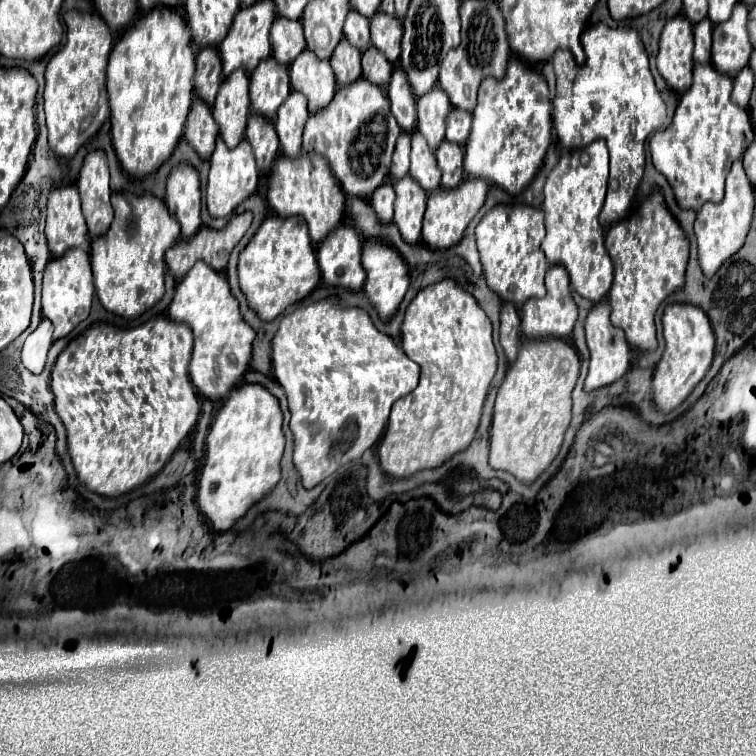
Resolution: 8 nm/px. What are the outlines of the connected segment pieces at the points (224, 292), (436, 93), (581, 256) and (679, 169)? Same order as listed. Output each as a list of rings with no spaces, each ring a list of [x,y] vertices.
[[[196,262],[178,282],[168,312],[172,320],[188,324],[194,332],[194,350],[188,368],[192,384],[210,400],[224,398],[246,372],[254,340],[254,330],[242,318],[226,276],[212,270],[206,262]]]
[[[440,86],[430,90],[428,94],[424,94],[424,98],[418,98],[416,102],[416,110],[418,110],[416,126],[424,134],[432,150],[436,150],[436,146],[440,146],[440,142],[444,140],[446,118],[450,108],[452,104],[448,96],[444,94],[444,90],[440,90]]]
[[[592,142],[592,146],[586,148],[586,154],[590,160],[584,166],[580,162],[580,150],[564,152],[546,176],[542,204],[546,214],[546,236],[542,240],[542,250],[550,264],[562,264],[568,270],[570,286],[580,296],[600,302],[608,294],[614,279],[614,266],[604,248],[604,230],[598,220],[608,180],[609,152],[606,142]]]
[[[710,64],[696,66],[692,86],[682,94],[678,108],[674,112],[672,124],[666,130],[656,132],[650,140],[652,162],[656,170],[662,172],[672,184],[676,200],[682,208],[698,210],[704,202],[720,202],[720,198],[724,198],[724,178],[732,162],[742,156],[746,142],[754,138],[750,114],[730,100],[730,92],[732,92],[732,78],[728,74],[716,72]]]

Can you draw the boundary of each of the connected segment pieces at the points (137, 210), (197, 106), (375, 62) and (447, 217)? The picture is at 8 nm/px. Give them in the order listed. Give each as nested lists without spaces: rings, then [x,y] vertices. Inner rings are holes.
[[[112,192],[114,220],[106,234],[92,240],[90,260],[94,270],[94,286],[102,306],[118,316],[138,316],[152,308],[164,296],[164,254],[176,244],[180,224],[164,206],[164,200],[144,192]]]
[[[194,98],[192,110],[186,120],[184,138],[202,158],[210,158],[216,136],[218,136],[218,124],[214,122],[212,108],[202,98]]]
[[[370,46],[364,54],[362,54],[362,76],[368,78],[370,82],[376,82],[378,86],[386,86],[390,82],[392,76],[392,64],[384,58],[384,54],[380,54],[380,50],[376,50],[374,46]]]
[[[464,178],[460,186],[452,190],[444,190],[444,188],[434,190],[426,202],[426,214],[424,214],[424,226],[422,226],[424,244],[432,248],[450,248],[458,244],[464,236],[466,226],[482,208],[486,194],[488,194],[488,182],[484,182],[482,178]]]

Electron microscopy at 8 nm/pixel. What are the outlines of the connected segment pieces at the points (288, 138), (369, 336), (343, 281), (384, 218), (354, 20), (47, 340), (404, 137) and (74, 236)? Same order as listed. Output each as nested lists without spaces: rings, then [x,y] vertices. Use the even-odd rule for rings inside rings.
[[[292,90],[290,96],[280,106],[276,120],[274,120],[284,156],[296,158],[300,154],[300,150],[302,150],[300,138],[302,138],[302,130],[304,130],[308,116],[310,116],[310,112],[308,112],[306,96],[298,90]]]
[[[328,296],[328,298],[320,300],[320,302],[310,304],[310,306],[296,308],[292,314],[288,314],[288,316],[280,322],[280,328],[278,328],[276,336],[272,338],[272,372],[274,372],[276,380],[284,386],[286,396],[288,396],[288,408],[290,408],[290,414],[292,414],[292,418],[290,418],[290,430],[292,430],[292,434],[294,434],[294,466],[298,468],[298,472],[300,472],[300,476],[302,476],[302,484],[304,484],[306,488],[316,486],[318,482],[322,482],[324,478],[328,478],[330,474],[334,474],[334,472],[336,472],[340,466],[344,466],[346,462],[360,458],[360,456],[364,454],[364,450],[368,450],[368,448],[380,438],[380,434],[382,434],[382,430],[384,430],[384,426],[386,426],[386,422],[388,422],[392,404],[394,404],[398,398],[410,394],[410,392],[418,386],[418,366],[404,354],[404,350],[400,348],[400,344],[398,344],[392,336],[388,336],[388,334],[376,330],[376,326],[372,324],[370,314],[368,314],[366,310],[342,306],[342,302],[340,302],[338,296]]]
[[[350,224],[334,228],[318,246],[318,264],[322,278],[328,286],[346,286],[352,290],[362,288],[364,268],[360,262],[362,238]]]
[[[384,182],[382,186],[378,186],[378,190],[372,194],[370,202],[380,218],[380,222],[392,222],[392,216],[394,216],[394,190],[392,190],[392,184],[390,182]]]
[[[356,10],[348,12],[346,24],[344,24],[344,36],[358,48],[358,50],[366,50],[370,46],[370,20],[366,16],[362,16]]]
[[[46,318],[40,322],[40,326],[26,338],[24,346],[22,346],[22,362],[28,370],[32,370],[34,374],[40,374],[44,370],[46,364],[46,354],[52,346],[52,322],[48,322]]]
[[[402,132],[400,138],[396,140],[396,148],[394,148],[394,156],[392,156],[392,168],[390,168],[392,178],[398,180],[398,178],[406,176],[408,166],[410,166],[410,134]]]
[[[62,186],[50,192],[44,234],[54,258],[68,248],[84,248],[88,244],[88,226],[80,210],[76,186]]]

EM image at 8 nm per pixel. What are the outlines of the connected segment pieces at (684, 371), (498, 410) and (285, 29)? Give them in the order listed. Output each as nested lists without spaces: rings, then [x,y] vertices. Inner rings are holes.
[[[668,304],[662,316],[666,350],[654,370],[654,404],[662,412],[670,412],[682,404],[682,400],[694,390],[694,386],[704,378],[714,356],[714,332],[704,310],[694,304]]]
[[[524,338],[496,396],[490,428],[490,466],[532,484],[556,458],[570,424],[572,390],[580,372],[576,350],[562,338]]]
[[[278,16],[270,30],[270,44],[272,44],[272,56],[280,64],[290,64],[306,48],[300,20]]]

